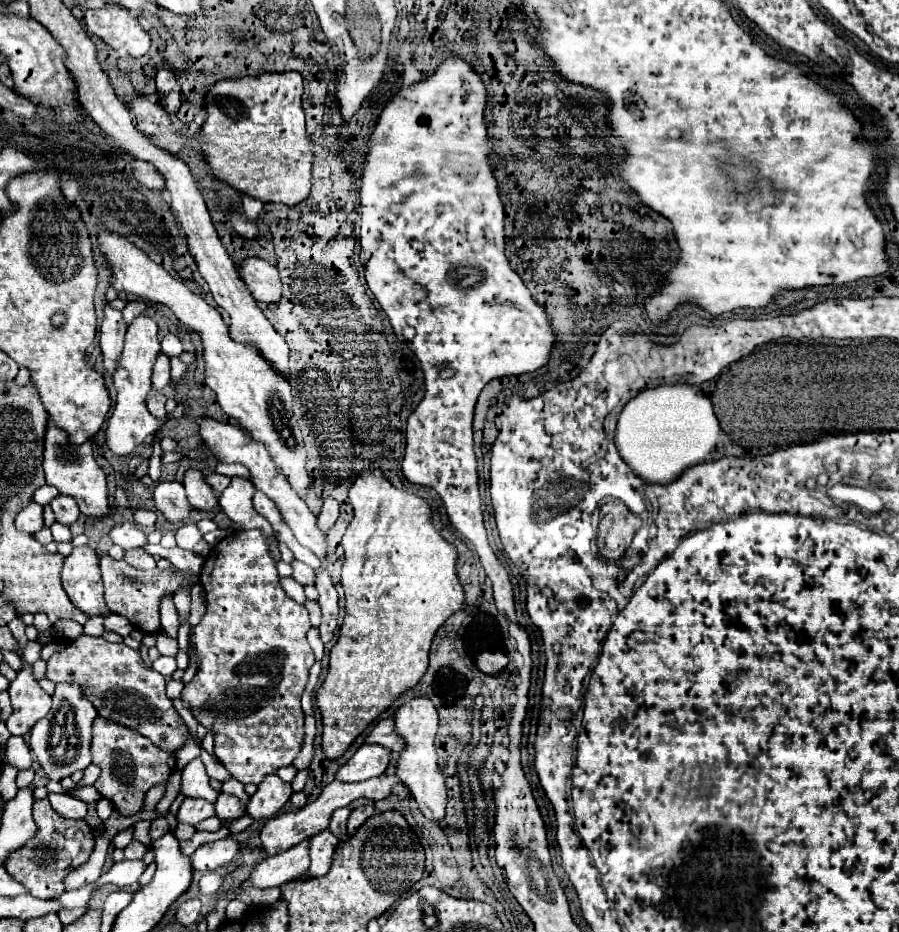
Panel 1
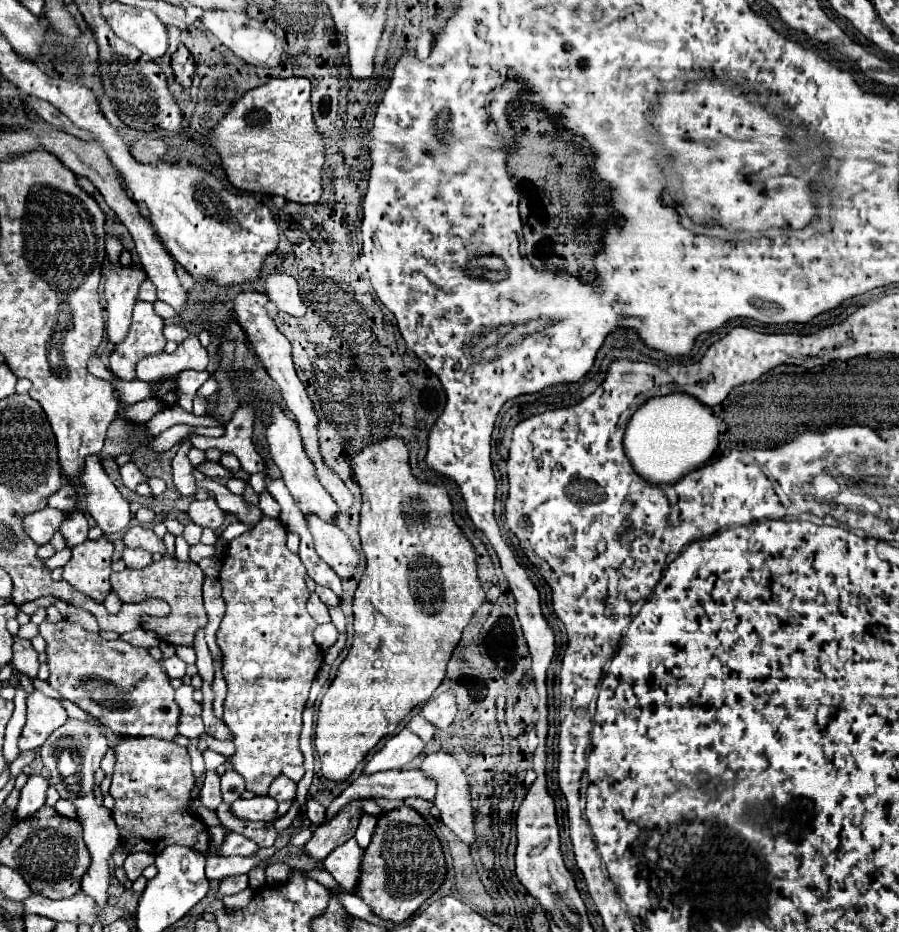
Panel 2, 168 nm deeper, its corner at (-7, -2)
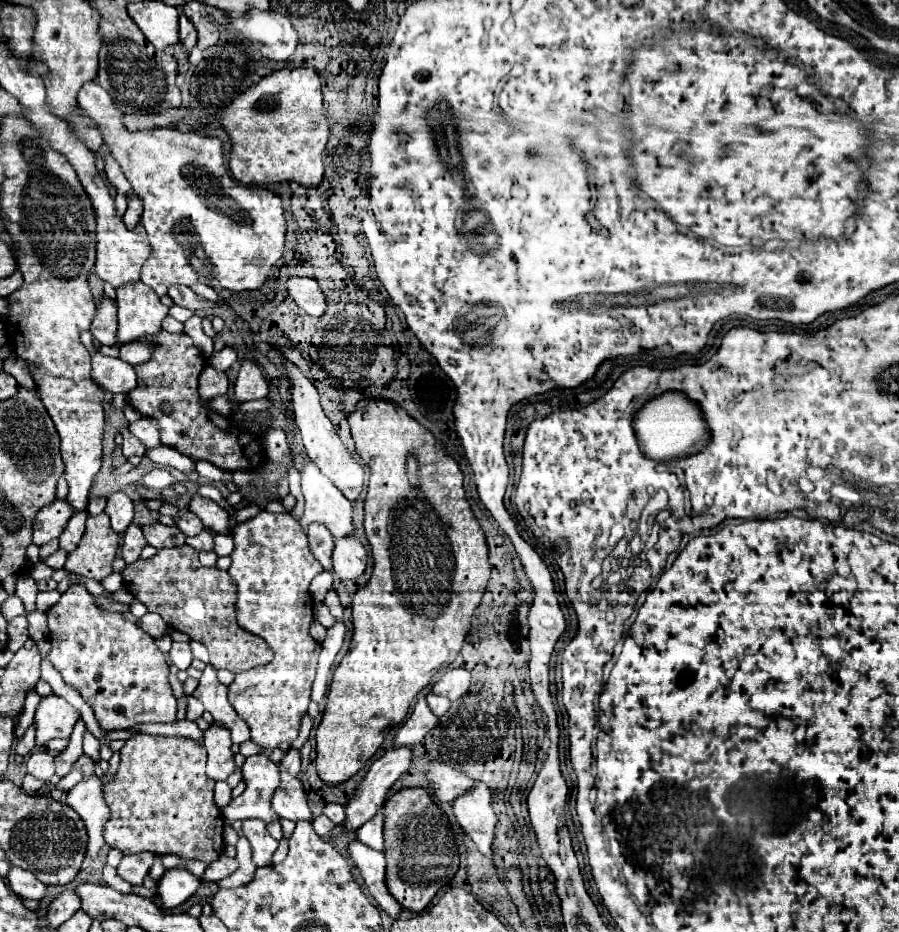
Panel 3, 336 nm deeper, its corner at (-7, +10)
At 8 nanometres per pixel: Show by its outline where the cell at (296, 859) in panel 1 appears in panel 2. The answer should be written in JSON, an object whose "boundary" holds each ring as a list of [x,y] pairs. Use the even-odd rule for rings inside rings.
{"boundary":[[[355,800],[355,804],[347,804],[347,808],[343,808],[343,812],[335,816],[335,820],[317,826],[313,830],[313,838],[305,844],[307,854],[313,856],[315,860],[325,860],[333,852],[333,848],[345,844],[347,838],[353,838],[355,828],[359,824],[359,816],[365,814],[361,802],[363,800]]]}

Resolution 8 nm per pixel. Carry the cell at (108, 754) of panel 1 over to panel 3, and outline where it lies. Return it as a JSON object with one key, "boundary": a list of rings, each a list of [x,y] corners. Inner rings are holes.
{"boundary":[[[135,734],[125,740],[121,748],[121,764],[115,780],[103,786],[105,800],[111,808],[111,818],[103,830],[105,842],[111,848],[119,848],[123,854],[137,854],[149,850],[153,854],[177,854],[183,858],[203,860],[207,866],[221,856],[223,850],[223,814],[213,802],[213,780],[205,776],[207,752],[205,748],[189,738],[175,736],[149,736]]]}

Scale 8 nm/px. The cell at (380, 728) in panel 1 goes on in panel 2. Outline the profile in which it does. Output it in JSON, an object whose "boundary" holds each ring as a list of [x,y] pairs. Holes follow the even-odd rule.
{"boundary":[[[421,714],[413,716],[413,718],[409,720],[407,728],[409,728],[409,730],[413,730],[417,736],[421,736],[421,740],[423,740],[423,742],[429,742],[429,740],[435,736],[435,732],[437,732],[437,730],[431,726],[431,722],[429,722],[429,720],[423,720],[423,716],[421,716]]]}

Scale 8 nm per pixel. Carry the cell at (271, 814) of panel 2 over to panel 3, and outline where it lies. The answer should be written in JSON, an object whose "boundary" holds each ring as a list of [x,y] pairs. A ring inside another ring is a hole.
{"boundary":[[[278,762],[280,771],[279,788],[275,790],[273,798],[271,798],[271,808],[287,820],[309,820],[311,822],[311,810],[307,806],[307,796],[305,796],[305,788],[303,784],[295,778],[289,776],[281,768],[281,763]]]}

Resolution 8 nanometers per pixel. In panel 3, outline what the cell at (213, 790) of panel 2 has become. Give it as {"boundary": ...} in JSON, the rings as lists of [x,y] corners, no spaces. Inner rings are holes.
{"boundary":[[[215,722],[211,724],[211,728],[209,728],[209,732],[205,732],[205,750],[207,750],[207,754],[209,754],[209,758],[207,758],[207,776],[211,778],[211,780],[215,780],[215,782],[219,782],[219,780],[225,780],[237,766],[235,766],[235,762],[233,762],[233,752],[231,752],[231,738],[229,738],[229,732],[225,730],[225,728],[219,728]]]}

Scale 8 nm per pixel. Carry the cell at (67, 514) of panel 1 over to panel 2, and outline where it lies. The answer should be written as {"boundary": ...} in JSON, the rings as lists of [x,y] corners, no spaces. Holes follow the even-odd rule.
{"boundary":[[[81,512],[73,514],[71,518],[67,518],[63,522],[63,526],[61,526],[61,536],[67,542],[67,548],[73,548],[73,546],[85,542],[87,540],[87,530],[89,530],[87,518]]]}

